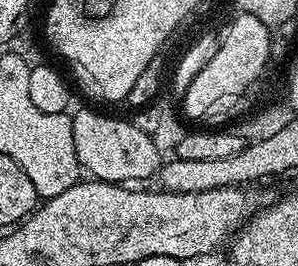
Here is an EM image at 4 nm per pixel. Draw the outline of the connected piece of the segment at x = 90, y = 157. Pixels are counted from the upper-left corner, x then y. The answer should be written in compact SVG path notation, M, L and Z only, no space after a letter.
M79 109L71 117L73 147L84 170L97 181L116 183L143 183L146 177L154 178L161 168L161 154L154 146L151 135L139 131L130 119L118 121L91 109Z

